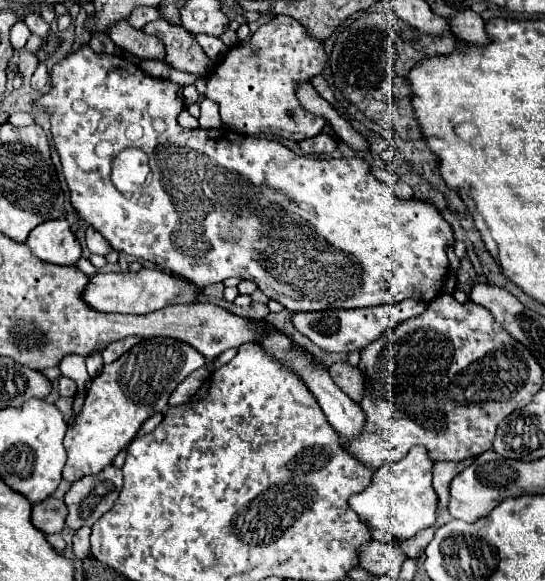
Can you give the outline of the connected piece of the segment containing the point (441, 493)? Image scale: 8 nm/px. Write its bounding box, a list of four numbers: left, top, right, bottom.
[433,461,465,509]

